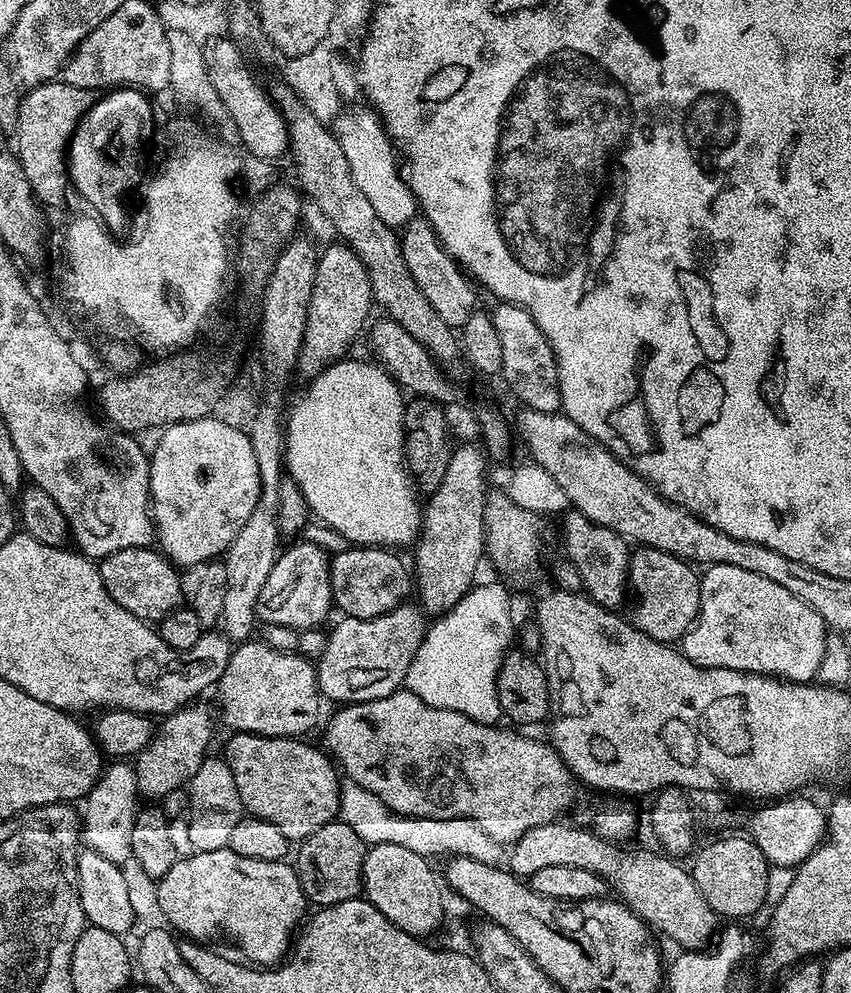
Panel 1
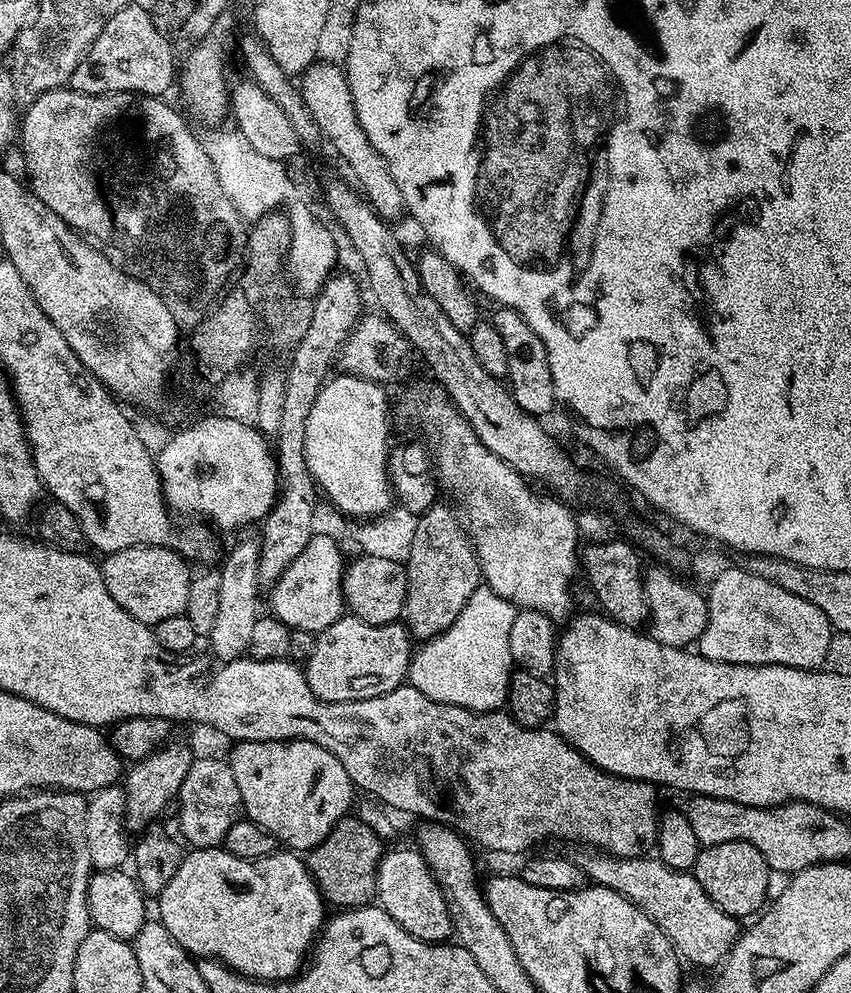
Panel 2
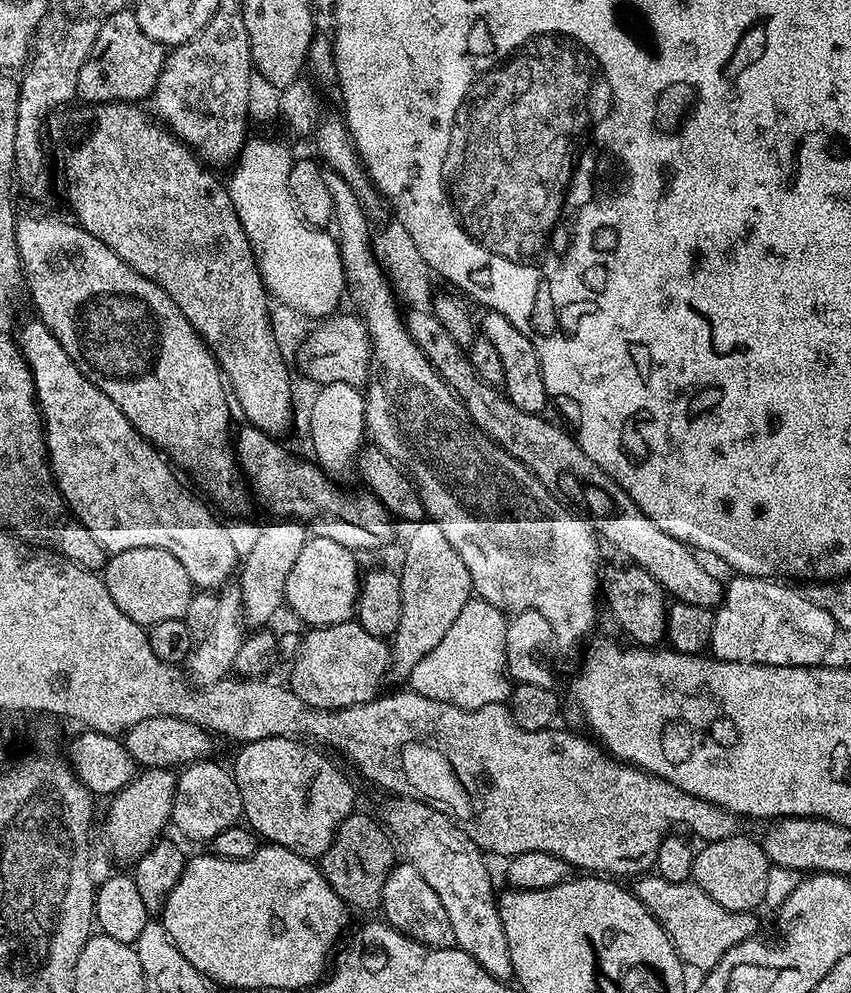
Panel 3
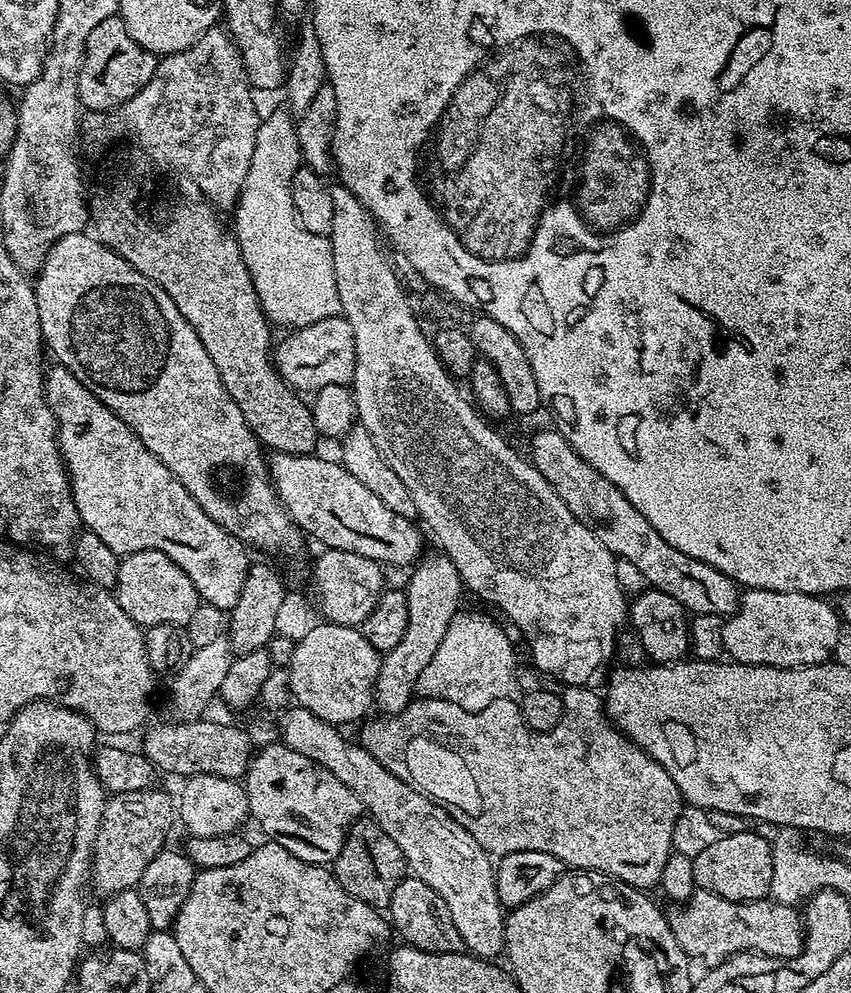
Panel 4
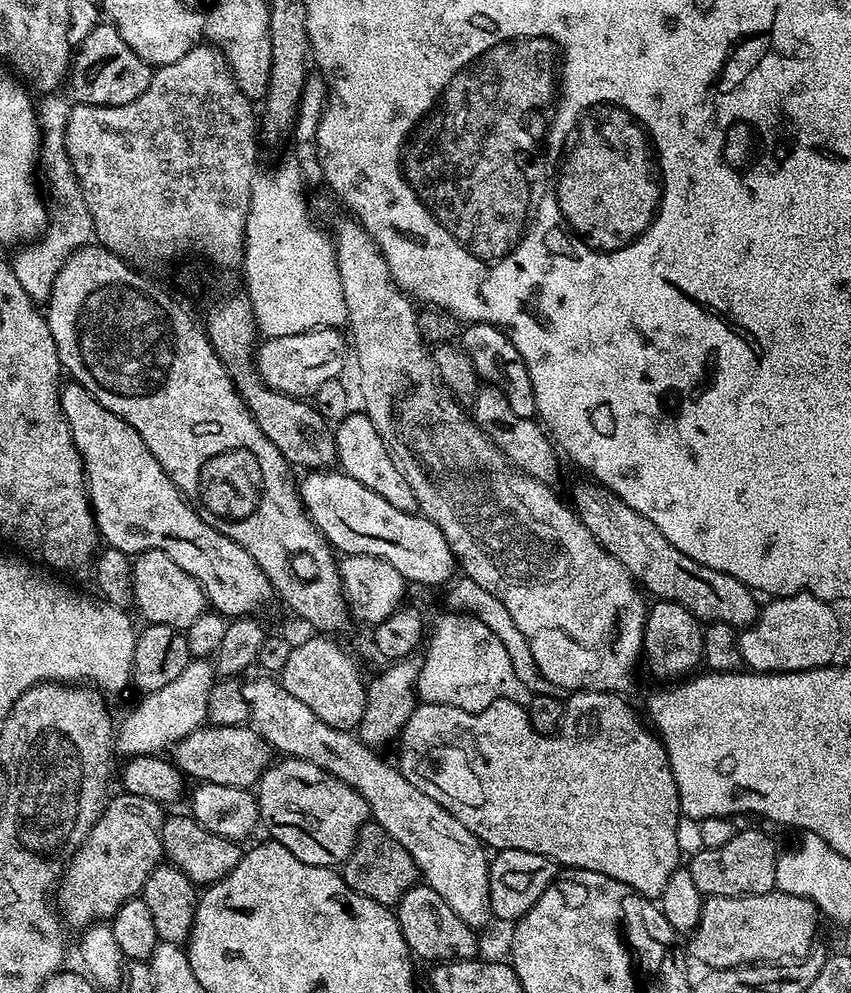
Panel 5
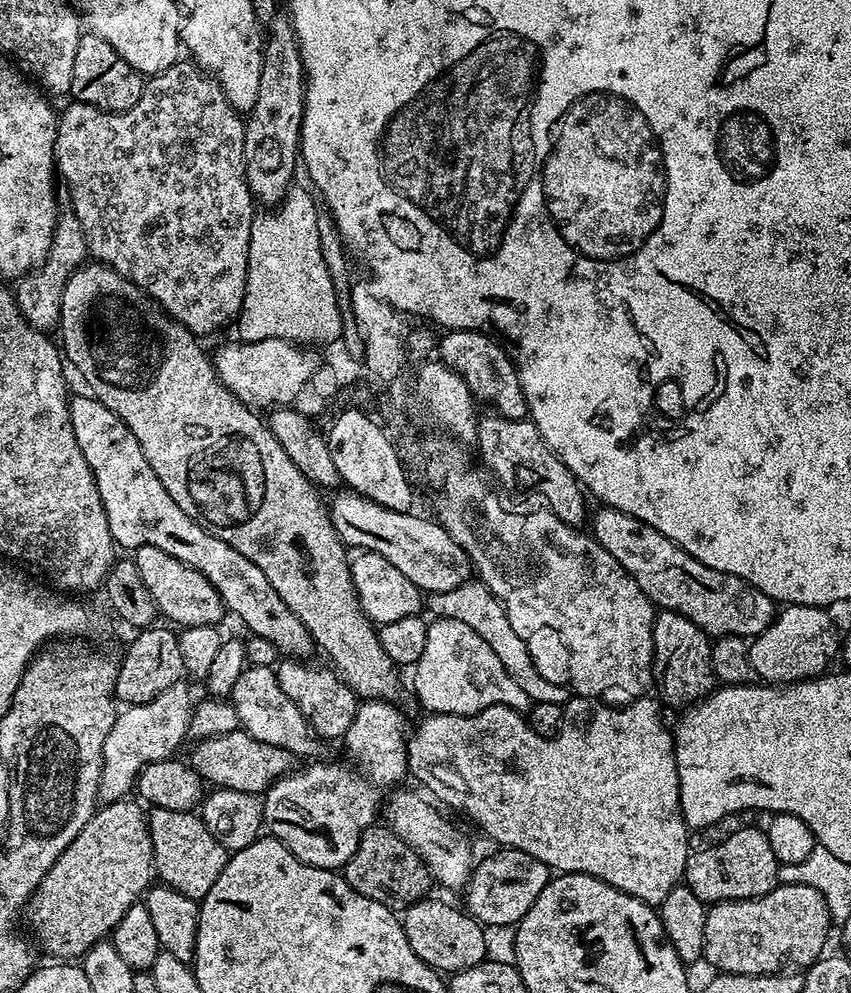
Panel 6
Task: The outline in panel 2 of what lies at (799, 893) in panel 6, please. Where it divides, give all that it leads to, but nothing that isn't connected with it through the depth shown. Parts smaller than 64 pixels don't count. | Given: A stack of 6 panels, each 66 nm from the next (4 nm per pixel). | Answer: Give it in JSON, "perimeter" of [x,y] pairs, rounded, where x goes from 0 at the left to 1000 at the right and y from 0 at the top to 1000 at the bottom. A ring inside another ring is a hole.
{"perimeter":[[[682,856],[686,858],[682,858],[679,860],[676,859],[675,865],[677,871],[686,877],[687,883],[696,890],[706,890],[710,894],[716,894],[717,896],[722,896],[726,900],[731,900],[737,904],[740,908],[745,908],[745,912],[750,912],[757,919],[759,919],[769,930],[778,937],[778,941],[783,941],[783,945],[787,950],[790,950],[790,954],[793,955],[796,963],[799,964],[800,968],[807,969],[808,967],[813,971],[819,971],[823,975],[837,975],[840,976],[843,972],[850,968],[851,964],[854,963],[857,957],[860,955],[860,952],[864,951],[865,947],[871,941],[872,931],[866,923],[859,922],[858,920],[853,920],[848,917],[843,910],[831,902],[825,896],[825,892],[818,887],[817,881],[812,877],[798,878],[797,876],[792,876],[787,872],[783,872],[774,866],[774,864],[767,864],[765,866],[765,861],[758,860],[754,862],[746,862],[745,864],[731,864],[730,862],[717,862],[704,856]]]}

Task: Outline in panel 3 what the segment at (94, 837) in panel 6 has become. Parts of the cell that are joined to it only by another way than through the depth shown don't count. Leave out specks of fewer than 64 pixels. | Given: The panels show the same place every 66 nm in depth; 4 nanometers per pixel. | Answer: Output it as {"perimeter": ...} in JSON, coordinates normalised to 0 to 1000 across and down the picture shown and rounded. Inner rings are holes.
{"perimeter":[[[172,773],[159,781],[145,795],[130,803],[127,814],[127,850],[132,853],[130,861],[141,866],[159,868],[181,853],[194,841],[193,833],[199,833],[207,799],[208,778],[201,773]]]}

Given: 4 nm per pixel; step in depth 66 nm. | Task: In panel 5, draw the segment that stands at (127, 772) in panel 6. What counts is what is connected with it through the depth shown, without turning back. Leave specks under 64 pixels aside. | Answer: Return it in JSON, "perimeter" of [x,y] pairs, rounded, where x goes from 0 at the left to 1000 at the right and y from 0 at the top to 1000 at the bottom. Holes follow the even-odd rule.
{"perimeter":[[[222,664],[219,675],[214,675],[214,679],[209,679],[209,683],[200,687],[200,691],[170,697],[163,702],[166,705],[161,707],[160,714],[142,729],[140,726],[134,741],[135,752],[140,756],[142,753],[147,762],[182,761],[201,754],[202,750],[219,743],[219,739],[241,732],[247,699],[255,684],[256,678],[243,664]]]}

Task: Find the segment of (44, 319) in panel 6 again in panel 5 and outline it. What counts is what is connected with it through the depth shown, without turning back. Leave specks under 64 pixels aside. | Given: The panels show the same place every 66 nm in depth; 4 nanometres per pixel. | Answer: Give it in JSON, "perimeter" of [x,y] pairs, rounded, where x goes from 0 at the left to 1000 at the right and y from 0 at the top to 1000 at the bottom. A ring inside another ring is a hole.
{"perimeter":[[[56,95],[45,105],[47,122],[47,152],[45,154],[45,181],[49,186],[49,197],[56,211],[56,227],[51,236],[41,244],[34,245],[12,265],[21,284],[26,284],[26,292],[41,304],[55,303],[61,295],[63,280],[71,269],[78,264],[83,254],[99,249],[109,241],[108,221],[101,211],[96,191],[87,171],[82,167],[82,159],[78,155],[75,136],[80,122],[81,102],[74,101],[71,95]]]}

